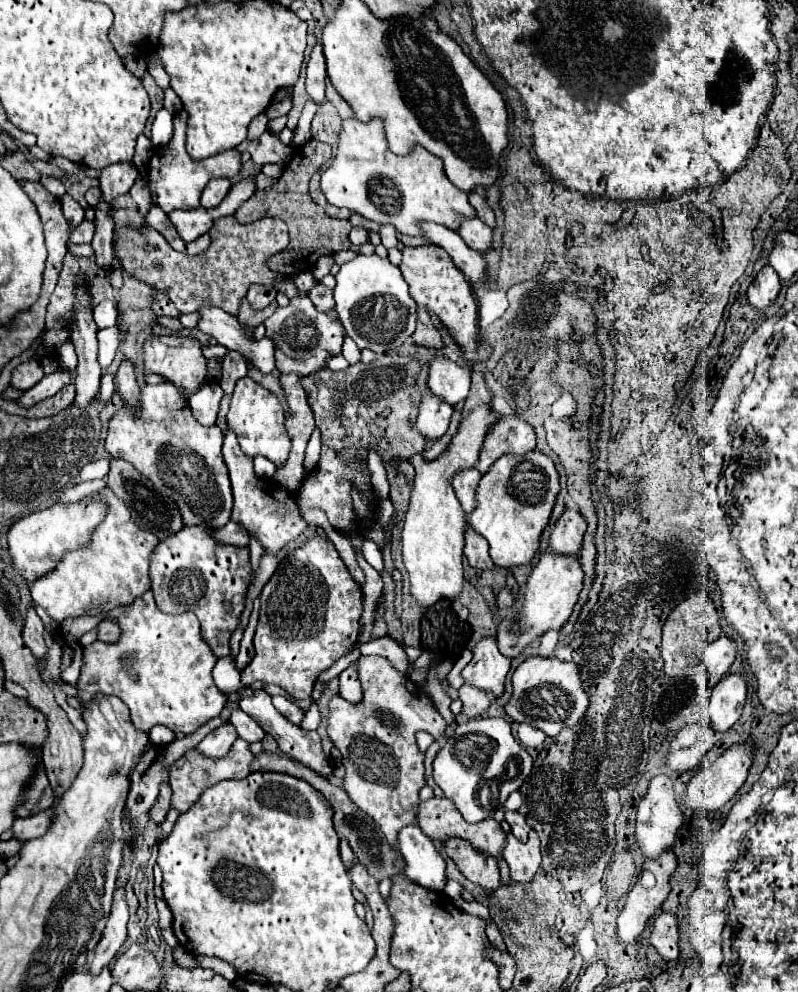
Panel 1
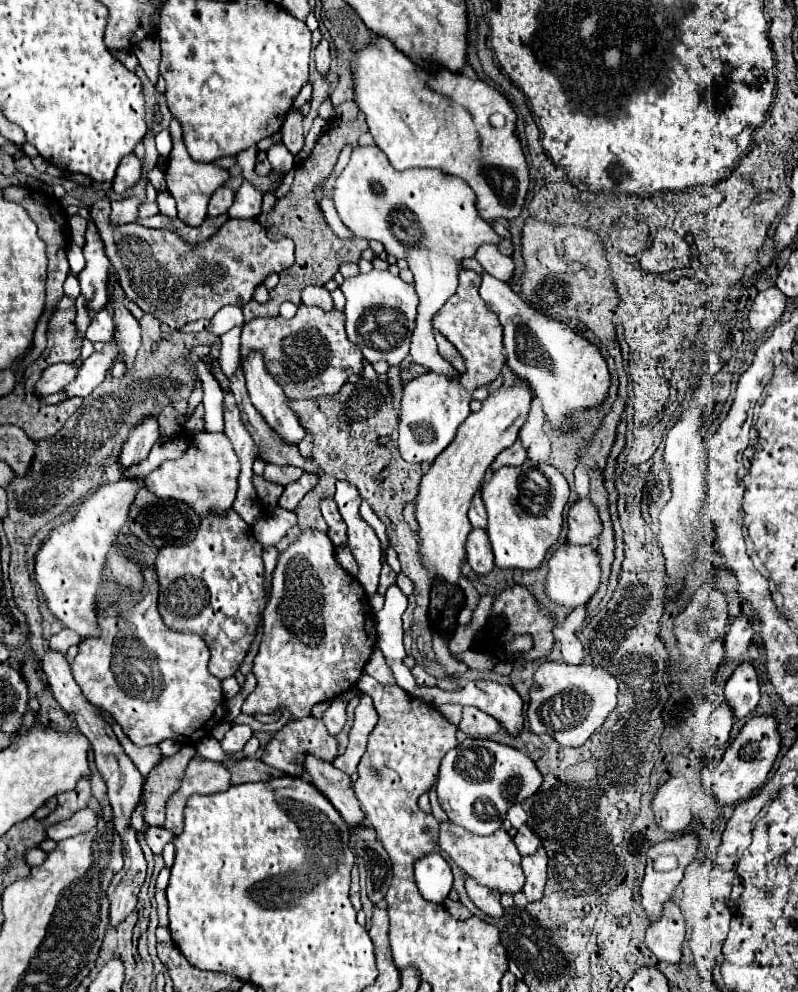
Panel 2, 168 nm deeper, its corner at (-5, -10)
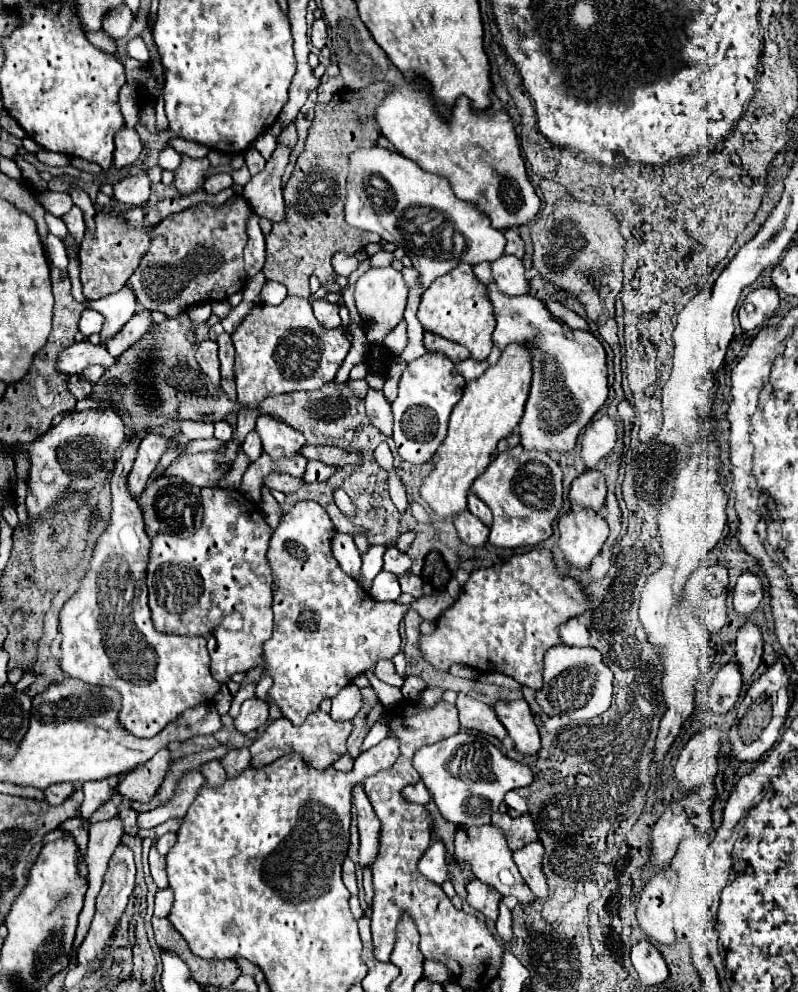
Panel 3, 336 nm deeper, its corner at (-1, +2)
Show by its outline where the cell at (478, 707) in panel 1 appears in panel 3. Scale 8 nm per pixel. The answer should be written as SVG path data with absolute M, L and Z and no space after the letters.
M459 693L455 705L459 709L461 727L473 729L473 731L481 731L481 733L487 733L487 735L493 735L499 741L503 741L507 737L507 731L497 721L495 711L491 707L487 707L485 703L481 703L481 701L465 695L465 693Z

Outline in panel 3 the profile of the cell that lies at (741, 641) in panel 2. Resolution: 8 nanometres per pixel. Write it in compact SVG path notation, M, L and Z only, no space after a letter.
M741 573L737 579L737 585L733 589L733 605L735 611L741 613L743 617L749 617L759 601L763 599L763 583L755 573Z

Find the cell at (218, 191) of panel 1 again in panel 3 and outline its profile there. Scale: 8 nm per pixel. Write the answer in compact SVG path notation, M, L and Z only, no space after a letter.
M217 173L217 175L211 175L211 177L207 177L205 179L205 183L203 183L203 187L205 187L205 191L207 193L219 193L219 191L223 191L223 189L227 189L227 187L231 187L233 185L233 181L231 181L231 175L229 173Z

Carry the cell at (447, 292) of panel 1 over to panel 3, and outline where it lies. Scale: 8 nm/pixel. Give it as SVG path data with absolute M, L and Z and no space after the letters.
M457 265L451 273L435 279L421 295L417 319L425 331L467 347L471 351L471 357L477 361L487 359L491 353L491 333L495 329L495 317L491 301L487 297L487 287L477 281L471 265Z

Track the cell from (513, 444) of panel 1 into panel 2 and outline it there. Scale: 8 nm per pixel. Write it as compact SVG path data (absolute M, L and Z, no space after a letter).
M517 439L511 447L507 447L505 451L501 451L495 461L491 463L491 473L495 473L497 469L505 467L505 465L523 465L527 461L527 451L525 447L521 445L521 441Z

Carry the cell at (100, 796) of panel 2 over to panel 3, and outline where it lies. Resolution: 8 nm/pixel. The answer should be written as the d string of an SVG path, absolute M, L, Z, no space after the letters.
M115 793L105 805L101 805L93 815L91 815L91 823L99 823L99 821L107 821L113 819L117 815L117 807L121 803L121 797Z

